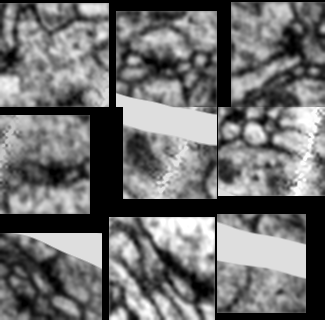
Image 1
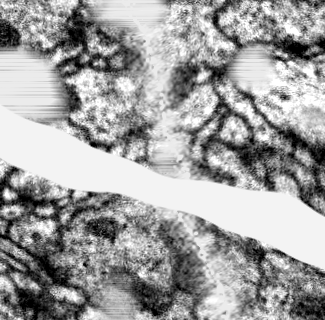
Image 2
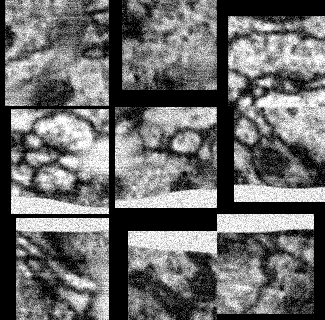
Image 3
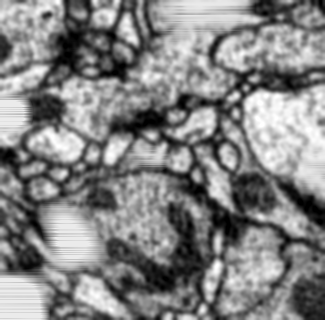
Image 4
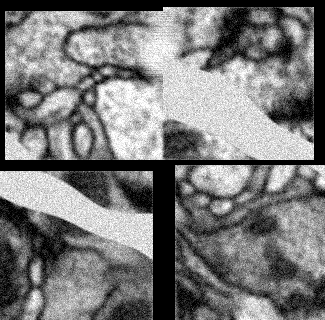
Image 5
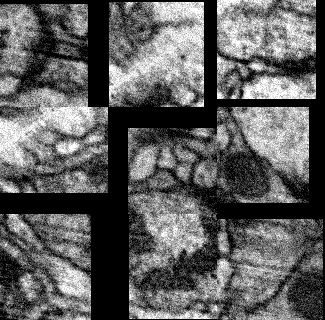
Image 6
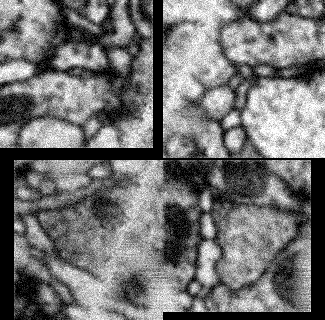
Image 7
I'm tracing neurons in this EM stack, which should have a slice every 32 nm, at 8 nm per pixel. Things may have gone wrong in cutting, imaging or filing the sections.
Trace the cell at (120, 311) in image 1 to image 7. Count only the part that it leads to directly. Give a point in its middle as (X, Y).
(209, 231)

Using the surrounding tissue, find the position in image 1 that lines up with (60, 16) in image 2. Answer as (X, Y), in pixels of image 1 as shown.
(276, 30)

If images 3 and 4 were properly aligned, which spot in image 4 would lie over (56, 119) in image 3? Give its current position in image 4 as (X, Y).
(44, 132)

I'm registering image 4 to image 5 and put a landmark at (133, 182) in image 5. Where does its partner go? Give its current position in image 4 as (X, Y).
(298, 189)

